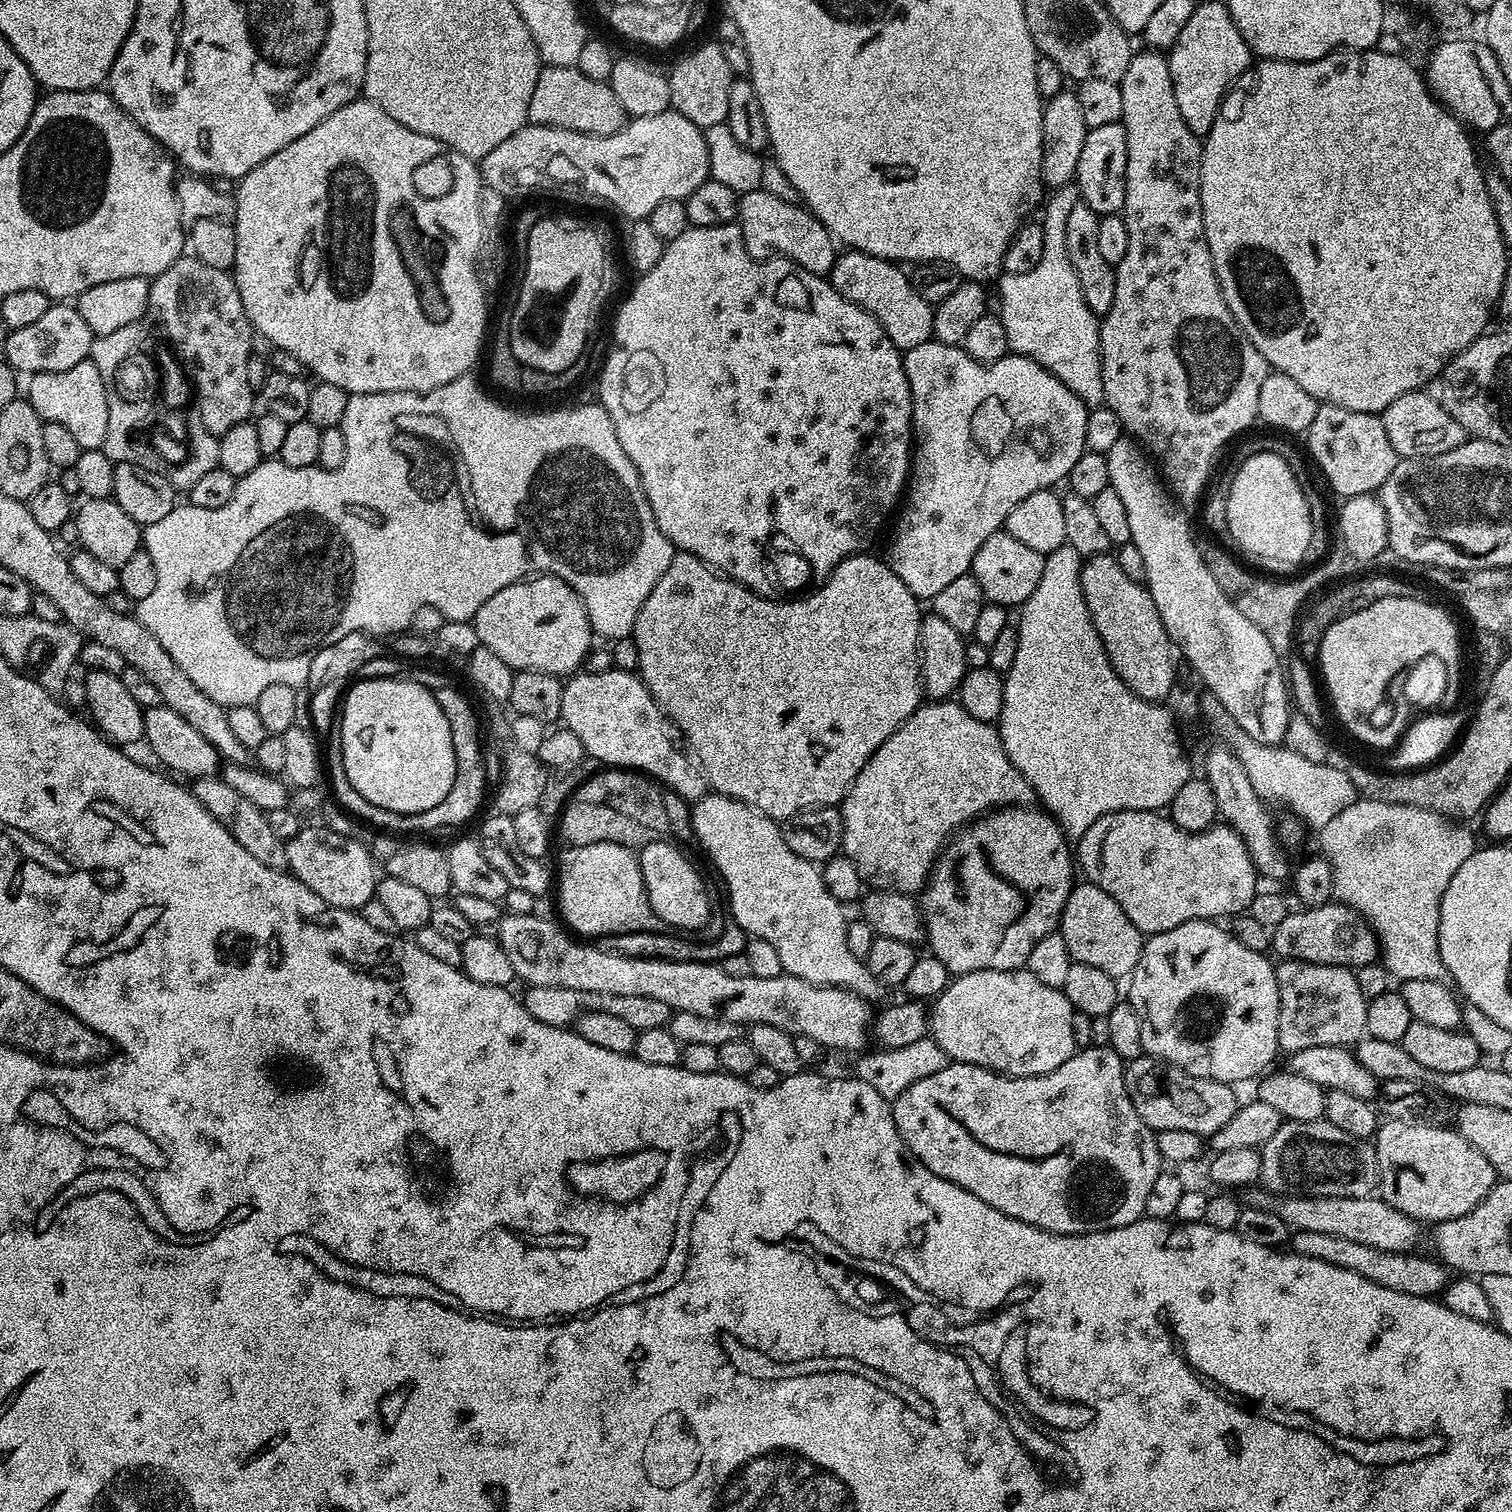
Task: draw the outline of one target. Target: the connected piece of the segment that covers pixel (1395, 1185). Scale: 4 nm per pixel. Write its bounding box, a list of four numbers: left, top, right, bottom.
[1374,1120,1498,1226]

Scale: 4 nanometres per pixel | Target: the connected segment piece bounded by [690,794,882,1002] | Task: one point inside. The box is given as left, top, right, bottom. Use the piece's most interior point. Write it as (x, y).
(777, 897)

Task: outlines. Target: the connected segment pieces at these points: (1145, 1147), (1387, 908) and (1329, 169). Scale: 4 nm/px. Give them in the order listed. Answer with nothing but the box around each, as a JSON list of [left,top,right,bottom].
[[891,1046,1162,1236],[1318,798,1478,982],[1200,50,1510,414]]

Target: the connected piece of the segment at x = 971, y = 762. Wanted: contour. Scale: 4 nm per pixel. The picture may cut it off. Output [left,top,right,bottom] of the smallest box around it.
[840,698,1034,894]

